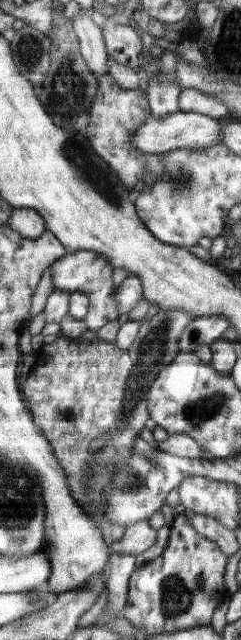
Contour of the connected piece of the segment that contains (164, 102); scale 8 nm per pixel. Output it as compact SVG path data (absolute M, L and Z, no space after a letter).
M173 51L162 55L164 71L148 79L149 98L152 100L151 110L153 115L164 117L182 111L181 99L186 87L178 79L180 59Z

